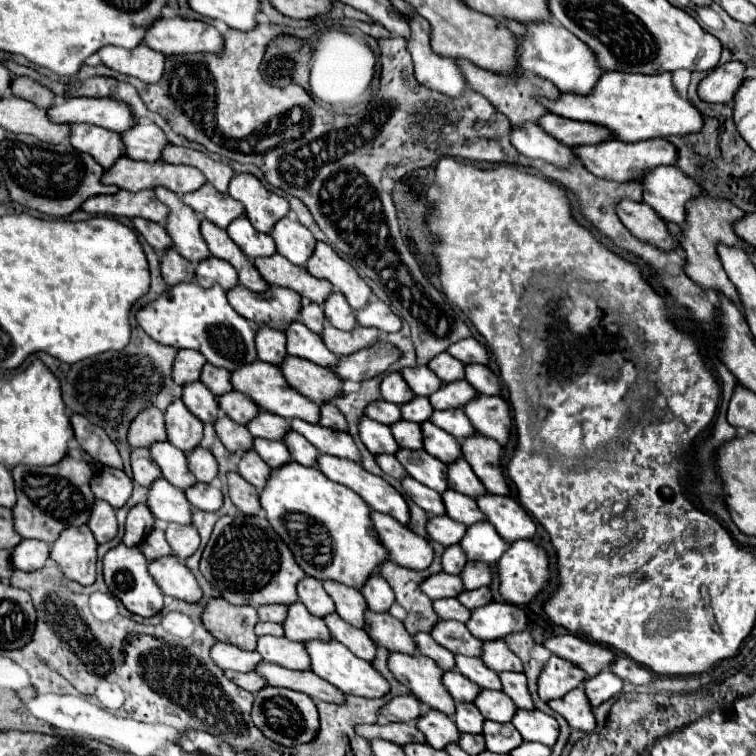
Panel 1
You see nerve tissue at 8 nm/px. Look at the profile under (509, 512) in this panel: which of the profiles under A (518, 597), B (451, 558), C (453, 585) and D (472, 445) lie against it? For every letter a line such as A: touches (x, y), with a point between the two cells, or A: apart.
A: touches (519, 539)
B: apart
C: apart
D: touches (498, 494)

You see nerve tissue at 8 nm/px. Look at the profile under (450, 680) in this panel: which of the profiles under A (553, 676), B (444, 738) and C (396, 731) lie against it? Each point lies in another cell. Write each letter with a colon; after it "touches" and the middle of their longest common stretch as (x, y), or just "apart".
A: apart
B: apart
C: apart

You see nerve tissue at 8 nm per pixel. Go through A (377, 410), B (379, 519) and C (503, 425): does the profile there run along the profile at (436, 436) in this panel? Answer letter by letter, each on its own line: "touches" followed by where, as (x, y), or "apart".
A: apart
B: apart
C: apart

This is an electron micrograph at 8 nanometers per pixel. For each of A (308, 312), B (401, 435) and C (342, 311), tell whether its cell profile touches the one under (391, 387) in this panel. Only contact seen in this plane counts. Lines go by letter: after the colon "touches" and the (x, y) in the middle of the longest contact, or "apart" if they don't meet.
A: apart
B: apart
C: apart

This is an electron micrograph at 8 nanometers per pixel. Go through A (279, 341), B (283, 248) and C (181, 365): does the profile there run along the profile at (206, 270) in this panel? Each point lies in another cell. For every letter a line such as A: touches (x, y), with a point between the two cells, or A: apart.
A: apart
B: apart
C: apart

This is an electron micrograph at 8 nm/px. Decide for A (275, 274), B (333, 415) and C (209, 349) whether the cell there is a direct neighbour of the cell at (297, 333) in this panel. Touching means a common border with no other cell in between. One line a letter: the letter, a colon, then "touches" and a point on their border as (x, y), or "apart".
A: apart
B: apart
C: apart

